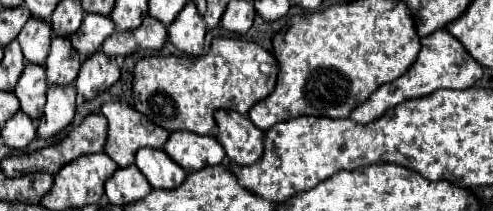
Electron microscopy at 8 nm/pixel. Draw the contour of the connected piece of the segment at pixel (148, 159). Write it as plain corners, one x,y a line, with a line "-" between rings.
139,149
135,153
135,165
153,189
173,189
181,185
187,177
187,173
179,165
175,165
175,161
169,159
169,155
165,155
163,149

